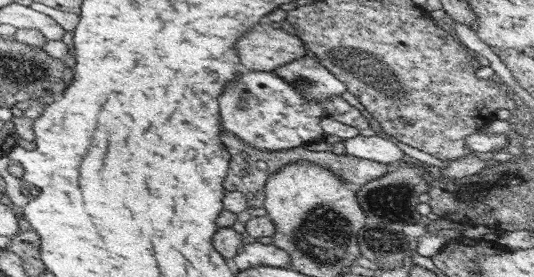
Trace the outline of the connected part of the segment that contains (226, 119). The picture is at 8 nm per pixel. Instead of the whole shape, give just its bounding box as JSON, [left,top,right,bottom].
[217,70,327,150]

